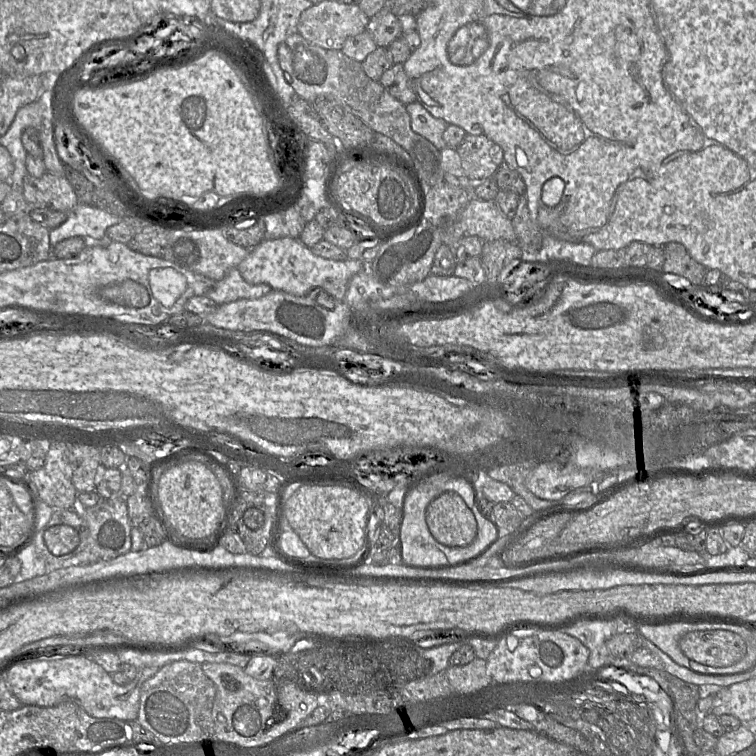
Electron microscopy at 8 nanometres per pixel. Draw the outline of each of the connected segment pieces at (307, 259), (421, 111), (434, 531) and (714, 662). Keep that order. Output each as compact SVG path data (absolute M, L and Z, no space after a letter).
M290 236L274 240L262 240L237 266L243 279L249 284L268 284L295 296L306 296L314 288L321 288L334 301L342 301L349 280L363 267L361 260L335 261L315 255L300 239Z
M417 101L407 104L405 107L407 113L410 115L413 132L426 138L439 151L447 147L443 134L448 124L444 120L433 117Z
M455 492L435 497L426 508L425 520L434 539L448 547L468 546L477 535L472 510Z
M723 629L686 633L679 646L689 660L714 668L732 666L747 652L747 645L740 635Z

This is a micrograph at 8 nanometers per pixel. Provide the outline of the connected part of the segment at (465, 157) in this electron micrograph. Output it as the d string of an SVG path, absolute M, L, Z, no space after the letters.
M466 134L456 150L465 174L473 184L494 178L504 162L502 148L484 135Z

